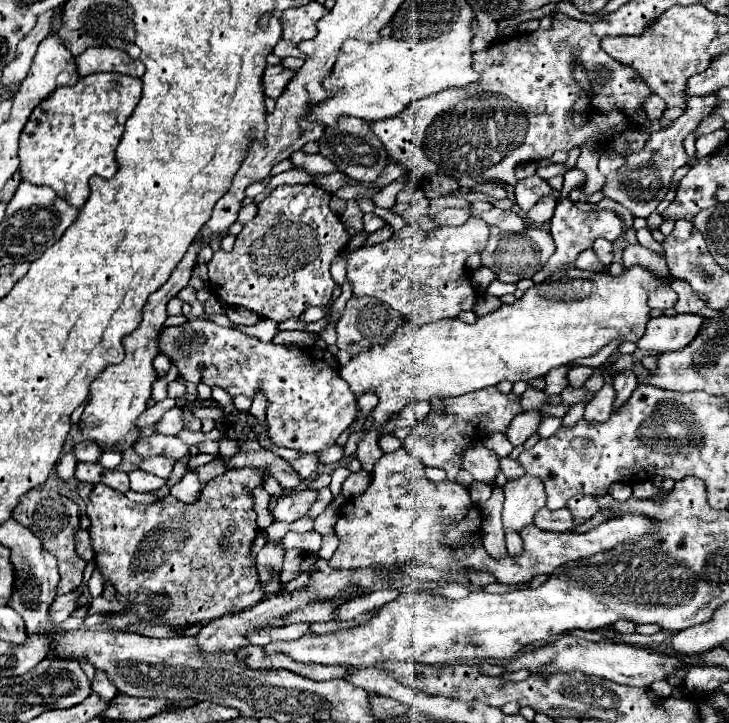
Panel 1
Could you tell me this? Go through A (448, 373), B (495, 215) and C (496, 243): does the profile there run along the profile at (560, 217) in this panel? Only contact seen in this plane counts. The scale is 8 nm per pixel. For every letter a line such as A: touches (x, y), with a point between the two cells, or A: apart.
A: touches (549, 277)
B: apart
C: touches (554, 250)

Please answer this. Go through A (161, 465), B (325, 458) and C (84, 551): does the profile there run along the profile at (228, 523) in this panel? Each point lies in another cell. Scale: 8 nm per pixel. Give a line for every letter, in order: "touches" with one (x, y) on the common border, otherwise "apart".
A: apart
B: apart
C: touches (90, 544)

